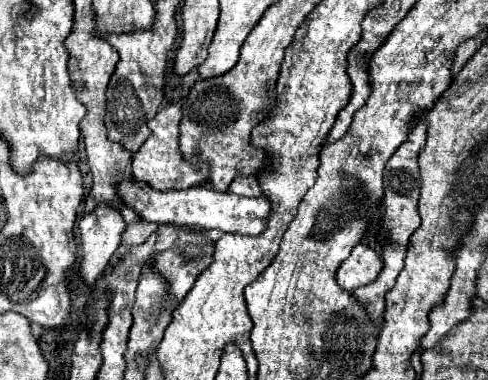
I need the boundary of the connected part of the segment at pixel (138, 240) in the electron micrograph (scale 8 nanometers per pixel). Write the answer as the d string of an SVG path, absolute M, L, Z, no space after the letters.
M133 221L127 225L125 233L123 233L123 239L121 239L121 245L111 261L111 265L115 265L119 259L123 259L123 255L127 255L127 251L133 247L133 245L141 245L149 239L149 235L157 229L157 223L149 223L149 221Z

